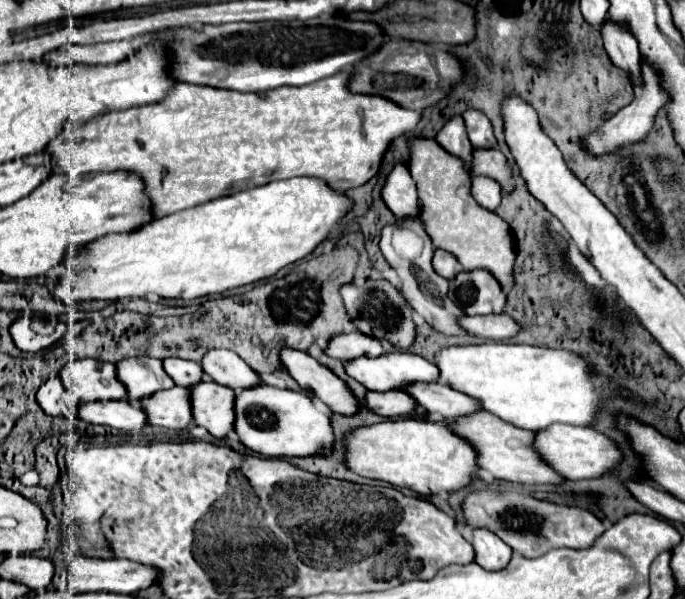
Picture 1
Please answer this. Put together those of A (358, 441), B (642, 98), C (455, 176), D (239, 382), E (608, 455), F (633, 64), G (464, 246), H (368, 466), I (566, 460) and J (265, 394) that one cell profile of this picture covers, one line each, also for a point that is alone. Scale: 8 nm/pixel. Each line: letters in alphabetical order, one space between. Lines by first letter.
A H
B
C G
D
E I
F
J

